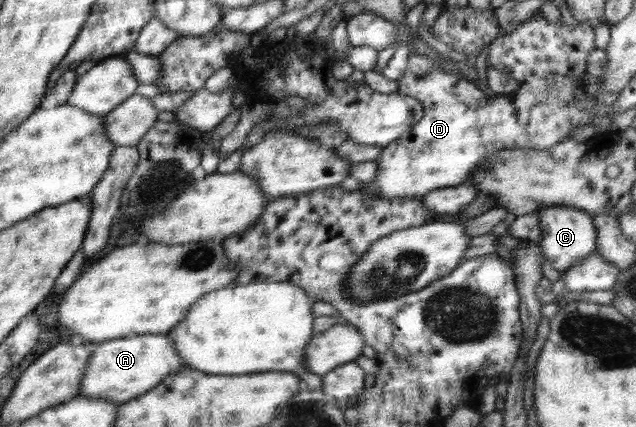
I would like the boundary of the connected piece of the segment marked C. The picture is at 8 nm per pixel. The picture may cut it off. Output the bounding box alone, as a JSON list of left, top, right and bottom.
[535,207,597,272]

